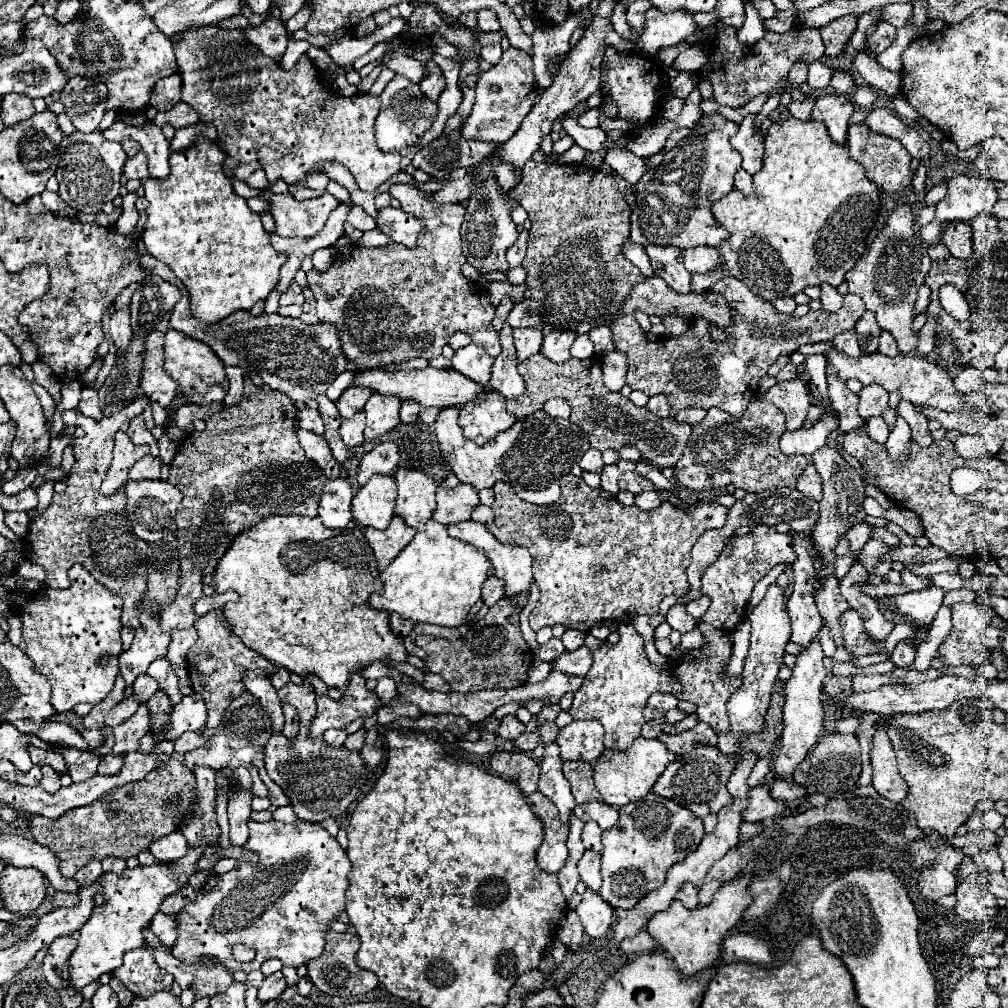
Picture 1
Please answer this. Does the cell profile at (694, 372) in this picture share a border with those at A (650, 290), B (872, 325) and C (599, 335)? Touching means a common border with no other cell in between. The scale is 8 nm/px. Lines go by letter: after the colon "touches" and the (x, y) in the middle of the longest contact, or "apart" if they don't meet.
A: touches (728, 303)
B: touches (859, 319)
C: touches (611, 337)

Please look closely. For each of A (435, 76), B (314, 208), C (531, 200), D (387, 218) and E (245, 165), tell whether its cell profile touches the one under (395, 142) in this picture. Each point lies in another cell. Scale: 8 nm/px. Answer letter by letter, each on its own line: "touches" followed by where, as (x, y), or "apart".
A: touches (426, 95)
B: apart
C: apart
D: apart
E: touches (373, 132)

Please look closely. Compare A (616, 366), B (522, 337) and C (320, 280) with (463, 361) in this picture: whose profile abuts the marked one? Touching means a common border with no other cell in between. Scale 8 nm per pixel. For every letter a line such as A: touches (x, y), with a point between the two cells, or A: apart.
A: apart
B: apart
C: touches (484, 349)

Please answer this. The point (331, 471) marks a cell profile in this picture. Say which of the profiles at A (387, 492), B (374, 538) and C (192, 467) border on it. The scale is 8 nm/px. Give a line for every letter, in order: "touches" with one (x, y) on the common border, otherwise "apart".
A: apart
B: apart
C: touches (308, 456)

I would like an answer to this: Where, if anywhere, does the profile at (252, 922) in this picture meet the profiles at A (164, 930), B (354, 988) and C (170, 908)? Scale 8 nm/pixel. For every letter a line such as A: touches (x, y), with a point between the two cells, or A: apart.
A: touches (175, 930)
B: touches (323, 947)
C: touches (189, 903)

